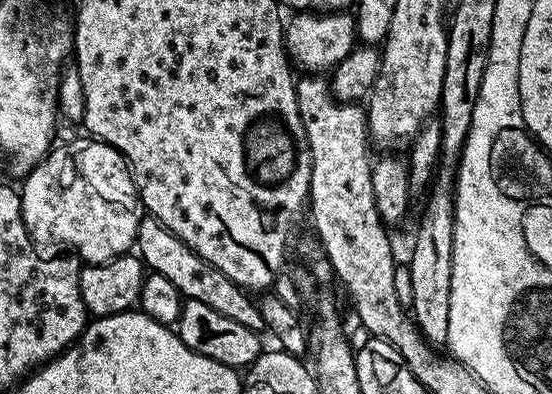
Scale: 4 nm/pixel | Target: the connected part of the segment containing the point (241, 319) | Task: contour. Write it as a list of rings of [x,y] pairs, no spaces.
[[[148,215],[143,218],[137,229],[135,248],[140,260],[151,272],[166,275],[166,279],[170,279],[170,283],[178,287],[181,298],[206,303],[206,307],[214,307],[214,311],[222,311],[222,315],[251,329],[260,331],[265,328],[259,304],[255,300],[251,301],[248,298],[251,296],[239,285],[235,285],[229,277],[222,275],[218,267],[214,267],[209,261],[203,261],[190,246],[182,243],[182,239],[175,237],[155,217]]]

